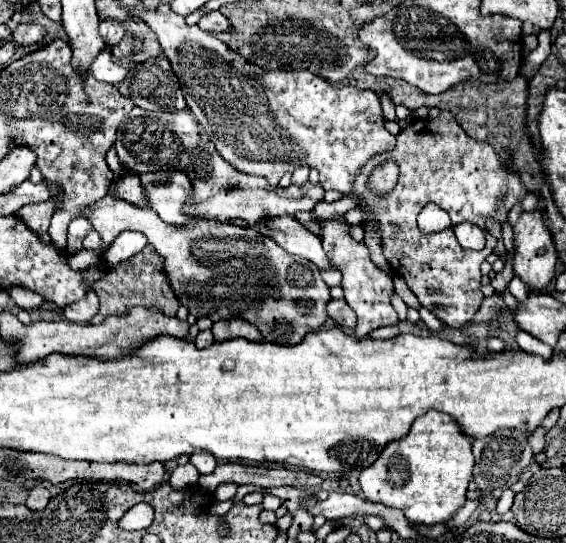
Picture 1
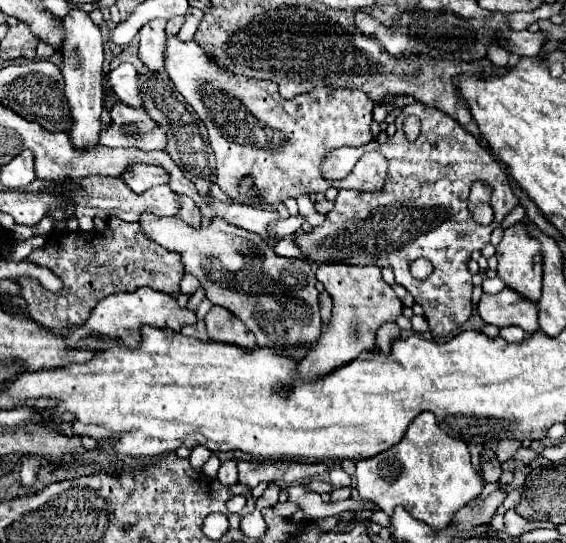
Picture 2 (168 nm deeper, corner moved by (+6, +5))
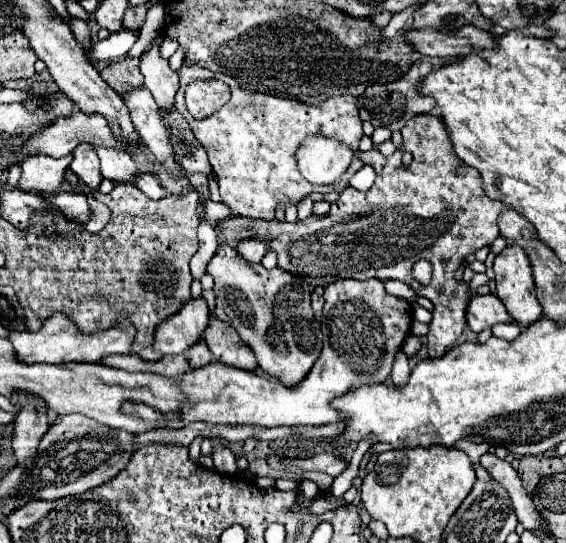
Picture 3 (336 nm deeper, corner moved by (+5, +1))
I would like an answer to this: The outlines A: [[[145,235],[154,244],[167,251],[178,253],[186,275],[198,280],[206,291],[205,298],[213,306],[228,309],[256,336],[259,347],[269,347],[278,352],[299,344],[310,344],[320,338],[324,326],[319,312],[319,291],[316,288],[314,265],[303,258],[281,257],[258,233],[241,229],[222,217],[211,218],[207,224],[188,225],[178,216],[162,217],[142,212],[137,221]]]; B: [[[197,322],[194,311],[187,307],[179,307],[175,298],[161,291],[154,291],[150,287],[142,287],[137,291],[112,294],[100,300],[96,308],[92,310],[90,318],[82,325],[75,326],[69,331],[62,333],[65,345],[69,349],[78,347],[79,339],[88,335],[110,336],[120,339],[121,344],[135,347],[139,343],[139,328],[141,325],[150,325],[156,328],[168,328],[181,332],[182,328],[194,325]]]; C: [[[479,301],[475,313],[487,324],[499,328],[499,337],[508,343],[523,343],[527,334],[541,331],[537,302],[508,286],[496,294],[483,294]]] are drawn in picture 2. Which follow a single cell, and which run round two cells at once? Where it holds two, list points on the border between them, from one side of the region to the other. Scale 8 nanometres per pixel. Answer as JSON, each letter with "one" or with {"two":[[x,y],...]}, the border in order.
{"A":"one","B":"one","C":{"two":[[499,328],[517,325],[526,334]]}}

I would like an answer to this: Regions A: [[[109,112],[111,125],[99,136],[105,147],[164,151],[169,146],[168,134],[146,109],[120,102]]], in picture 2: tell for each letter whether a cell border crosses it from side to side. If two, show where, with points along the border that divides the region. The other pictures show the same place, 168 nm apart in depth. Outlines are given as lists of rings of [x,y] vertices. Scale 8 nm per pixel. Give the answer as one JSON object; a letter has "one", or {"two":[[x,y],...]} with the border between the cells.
{"A":"one"}

